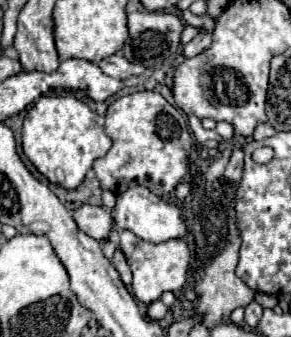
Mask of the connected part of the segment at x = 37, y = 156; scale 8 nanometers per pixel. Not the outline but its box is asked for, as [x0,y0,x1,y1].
[21,95,111,188]

